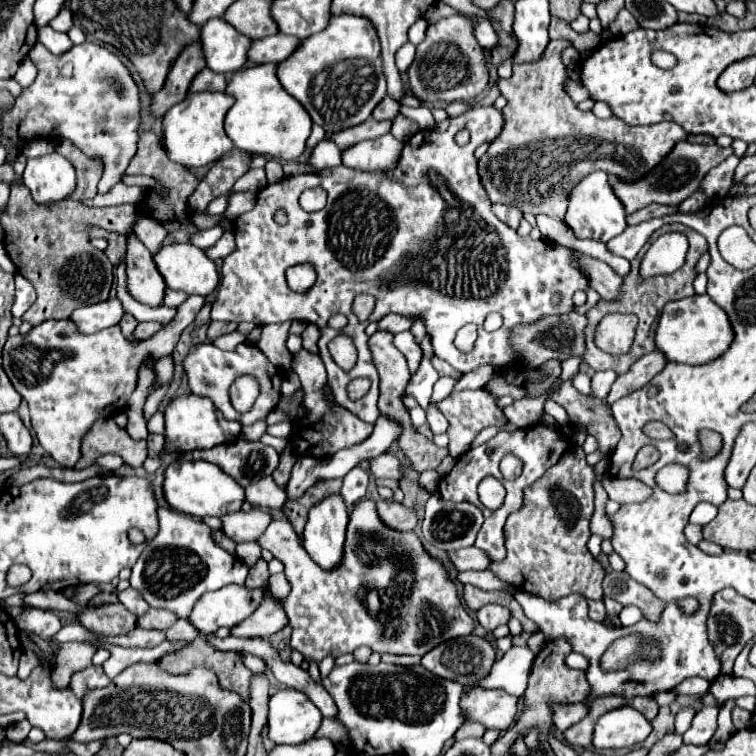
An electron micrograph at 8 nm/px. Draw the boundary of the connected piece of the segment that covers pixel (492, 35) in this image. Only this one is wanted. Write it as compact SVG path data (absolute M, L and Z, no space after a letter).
M471 17L471 19L475 19L475 23L477 23L475 25L475 37L477 37L479 45L485 51L493 51L499 45L499 37L497 37L493 25L487 23L487 21L483 21L483 19L479 19L479 17Z

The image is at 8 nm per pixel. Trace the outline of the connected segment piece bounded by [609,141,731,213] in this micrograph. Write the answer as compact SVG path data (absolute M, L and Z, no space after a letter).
M679 141L679 145L675 145L675 149L667 155L667 159L663 163L659 163L657 169L651 171L645 179L641 179L637 183L625 183L625 181L615 181L615 177L609 177L609 183L615 189L617 197L623 201L627 213L643 209L651 203L679 205L687 197L697 193L707 171L713 169L715 165L723 163L723 159L727 159L729 155L731 155L731 149L723 149L719 145L693 145L689 141Z

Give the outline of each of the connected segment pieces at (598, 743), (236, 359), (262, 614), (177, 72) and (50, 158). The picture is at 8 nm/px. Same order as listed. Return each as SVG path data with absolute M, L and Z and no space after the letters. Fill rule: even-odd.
M633 707L611 709L601 715L593 729L593 747L597 749L631 749L647 739L651 723Z
M201 343L193 353L189 353L189 357L185 359L185 373L189 377L189 387L195 395L201 397L209 397L215 407L223 413L223 417L227 419L237 419L243 425L251 425L257 419L267 417L275 407L277 401L281 397L281 381L283 381L283 373L271 365L271 361L251 343L241 343L237 345L235 351L221 351L219 347L215 347L213 343ZM239 375L253 375L257 377L259 385L261 385L261 393L259 399L255 401L255 405L247 411L247 413L237 413L229 401L229 385L239 377Z
M267 593L263 605L251 617L247 617L239 625L235 625L231 629L231 635L245 637L245 639L251 639L251 637L267 639L273 633L277 633L279 629L283 629L285 625L287 625L287 615L283 613L283 607L277 605Z
M193 41L187 47L183 47L183 51L179 53L179 57L175 59L165 87L153 97L153 115L155 117L163 117L165 111L169 111L175 103L183 101L183 97L189 91L189 85L193 81L193 77L207 65L203 49L201 49L201 41Z
M51 153L27 161L23 183L31 191L33 201L53 205L67 199L75 191L77 177L73 165L65 157Z

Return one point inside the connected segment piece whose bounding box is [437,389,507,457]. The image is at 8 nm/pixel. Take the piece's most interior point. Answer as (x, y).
(468, 412)

